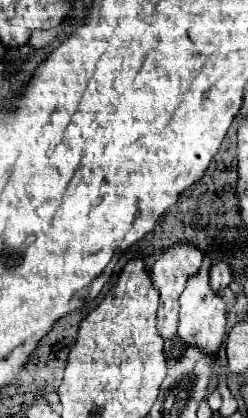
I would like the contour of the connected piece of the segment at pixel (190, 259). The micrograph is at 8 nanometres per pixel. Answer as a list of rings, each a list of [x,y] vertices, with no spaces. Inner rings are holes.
[[[178,242],[170,246],[154,264],[152,280],[160,290],[158,308],[158,330],[162,338],[176,336],[178,322],[178,298],[184,290],[188,274],[196,274],[200,268],[202,252],[190,242]]]

